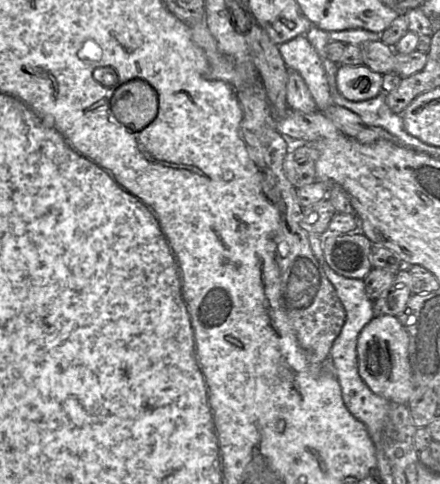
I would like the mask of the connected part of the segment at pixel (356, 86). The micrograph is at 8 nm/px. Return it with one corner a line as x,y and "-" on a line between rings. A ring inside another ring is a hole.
365,64
339,65
336,75
337,89
351,101
365,101
382,92
383,75
372,71

